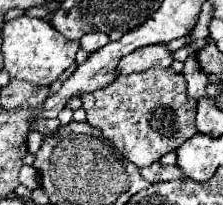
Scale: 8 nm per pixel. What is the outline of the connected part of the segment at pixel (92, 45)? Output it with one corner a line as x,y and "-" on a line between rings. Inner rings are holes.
88,33
84,39
80,39
80,47
88,53
94,53
94,51
102,49
108,41
110,41
110,37
104,33

